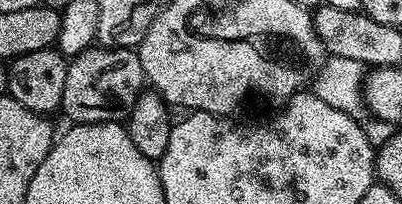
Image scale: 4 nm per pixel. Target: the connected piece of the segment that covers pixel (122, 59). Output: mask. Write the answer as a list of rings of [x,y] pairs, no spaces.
[[[93,45],[69,59],[64,80],[64,96],[60,107],[71,123],[125,123],[130,117],[138,95],[144,90],[144,75],[137,49]]]

